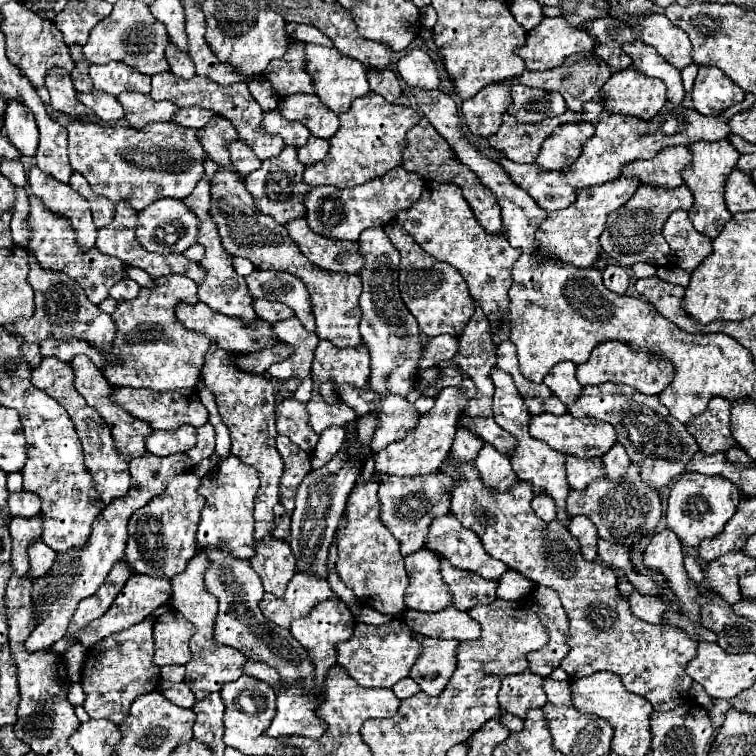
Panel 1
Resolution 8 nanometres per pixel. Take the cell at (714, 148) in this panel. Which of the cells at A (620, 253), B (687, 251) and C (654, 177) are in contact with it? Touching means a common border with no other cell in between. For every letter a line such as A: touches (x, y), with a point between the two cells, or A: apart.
A: touches (692, 195)
B: touches (696, 229)
C: touches (686, 164)

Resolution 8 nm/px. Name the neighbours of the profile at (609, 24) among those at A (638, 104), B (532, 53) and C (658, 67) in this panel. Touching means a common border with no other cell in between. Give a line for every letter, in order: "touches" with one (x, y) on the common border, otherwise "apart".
A: touches (621, 69)
B: touches (591, 36)
C: touches (627, 53)

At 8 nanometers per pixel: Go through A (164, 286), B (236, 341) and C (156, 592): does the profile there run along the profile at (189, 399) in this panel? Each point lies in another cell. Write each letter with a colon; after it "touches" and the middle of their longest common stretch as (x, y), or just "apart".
A: touches (155, 389)
B: apart
C: apart

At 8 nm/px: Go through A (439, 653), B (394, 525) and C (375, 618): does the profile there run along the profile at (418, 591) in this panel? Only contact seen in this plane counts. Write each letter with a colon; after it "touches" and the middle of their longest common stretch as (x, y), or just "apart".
A: apart
B: touches (415, 551)
C: apart

